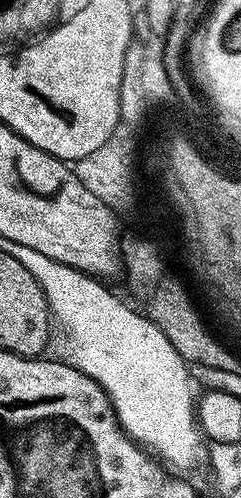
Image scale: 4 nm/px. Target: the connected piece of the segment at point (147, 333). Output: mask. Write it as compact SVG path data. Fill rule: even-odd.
M56 260L44 261L43 267L45 272L41 272L38 277L43 285L47 307L54 323L56 320L60 330L67 335L63 340L63 348L67 351L66 363L72 364L103 387L120 426L136 444L150 450L168 469L176 473L183 474L186 468L193 467L195 442L200 440L201 432L197 427L193 400L191 404L191 380L187 377L187 361L179 357L169 338L165 338L165 334L161 334L161 330L157 330L157 326L153 326L153 322L142 311L136 310L130 303L122 304L103 285L106 283L85 272L79 272L76 268L60 266Z

